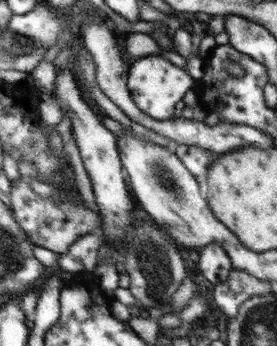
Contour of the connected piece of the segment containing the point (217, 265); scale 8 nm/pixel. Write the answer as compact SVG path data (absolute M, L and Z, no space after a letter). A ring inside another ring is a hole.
M208 245L199 253L197 265L199 272L211 284L223 284L231 276L234 264L231 262L231 256L220 245Z

